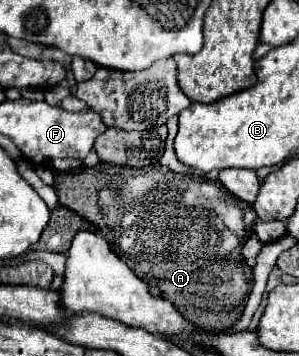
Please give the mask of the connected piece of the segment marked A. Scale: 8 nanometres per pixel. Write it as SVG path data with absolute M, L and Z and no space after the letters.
M99 164L95 168L83 168L67 174L57 172L53 188L59 196L59 204L63 206L57 206L51 212L51 220L37 242L41 250L67 254L67 250L71 248L71 238L75 238L77 232L101 230L105 240L109 240L111 248L121 256L121 260L127 262L127 266L149 286L157 286L161 294L179 310L179 314L183 314L183 318L187 318L189 322L195 322L199 330L221 332L233 326L231 314L237 310L241 312L241 300L245 306L253 288L253 270L241 256L241 250L251 234L249 226L253 226L255 222L251 220L255 212L251 212L253 208L247 202L231 196L221 184L205 178L205 174L177 174L161 168L159 164L151 164L147 168Z

